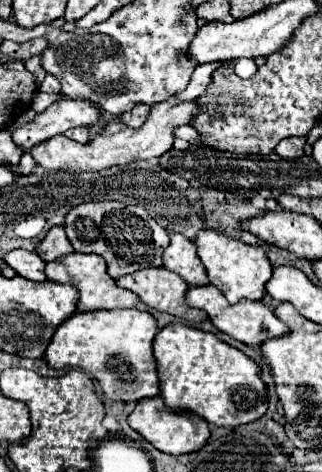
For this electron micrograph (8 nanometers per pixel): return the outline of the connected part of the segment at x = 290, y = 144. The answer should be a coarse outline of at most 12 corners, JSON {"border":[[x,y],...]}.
{"border":[[284,138],[274,152],[286,160],[304,154],[306,138]]}

